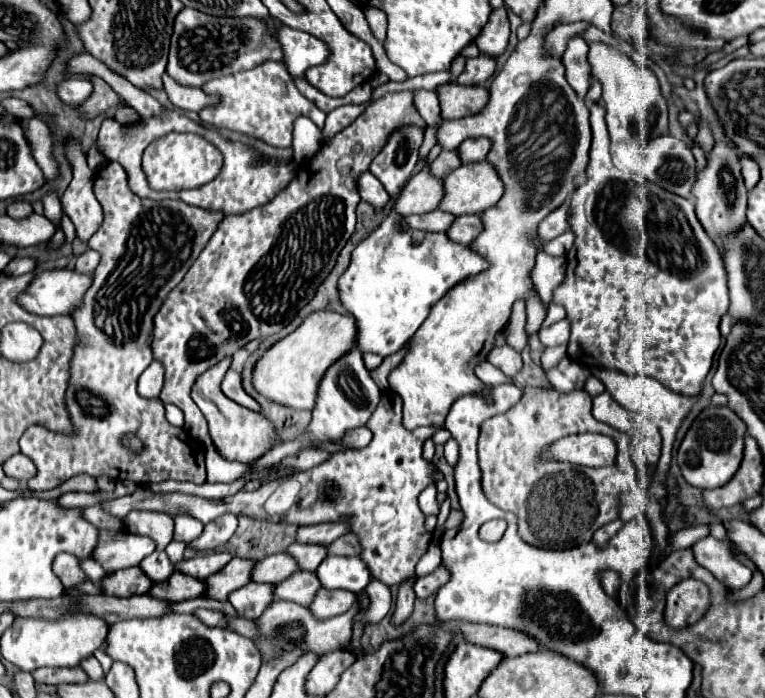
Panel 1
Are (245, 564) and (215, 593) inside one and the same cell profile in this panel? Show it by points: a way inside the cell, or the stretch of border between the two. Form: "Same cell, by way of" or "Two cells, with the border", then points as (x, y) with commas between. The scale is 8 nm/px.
Same cell, by way of (228, 578)

